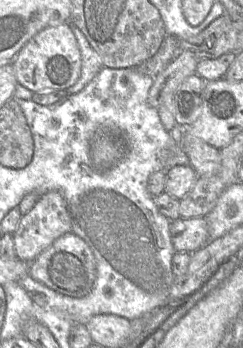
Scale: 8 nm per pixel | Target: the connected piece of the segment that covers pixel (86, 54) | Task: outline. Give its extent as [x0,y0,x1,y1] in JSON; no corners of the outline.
[65,23,103,95]

